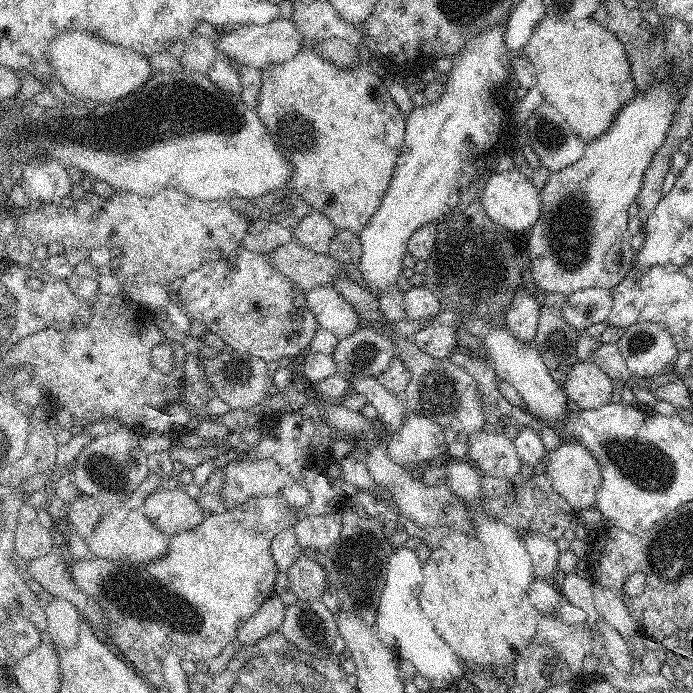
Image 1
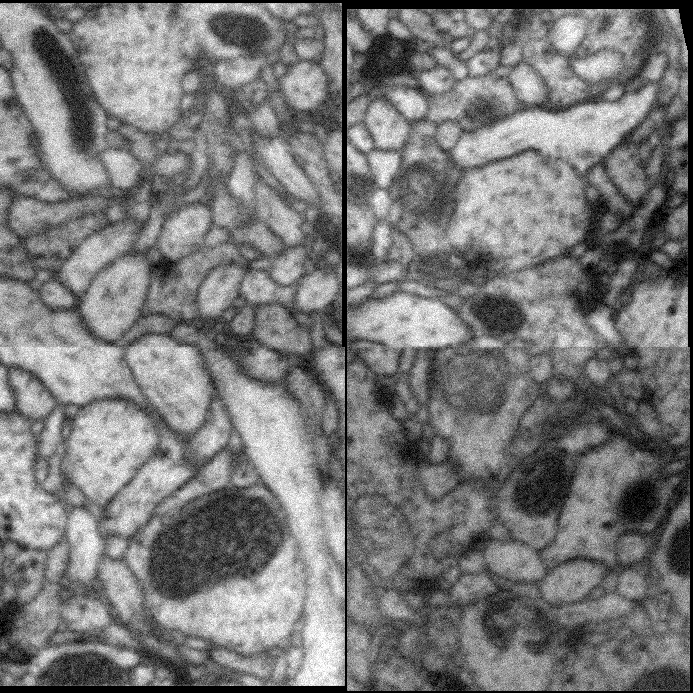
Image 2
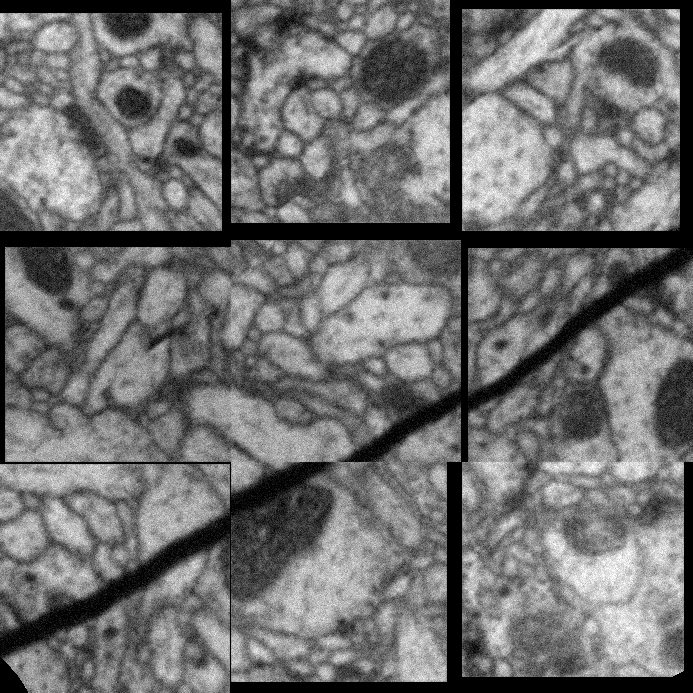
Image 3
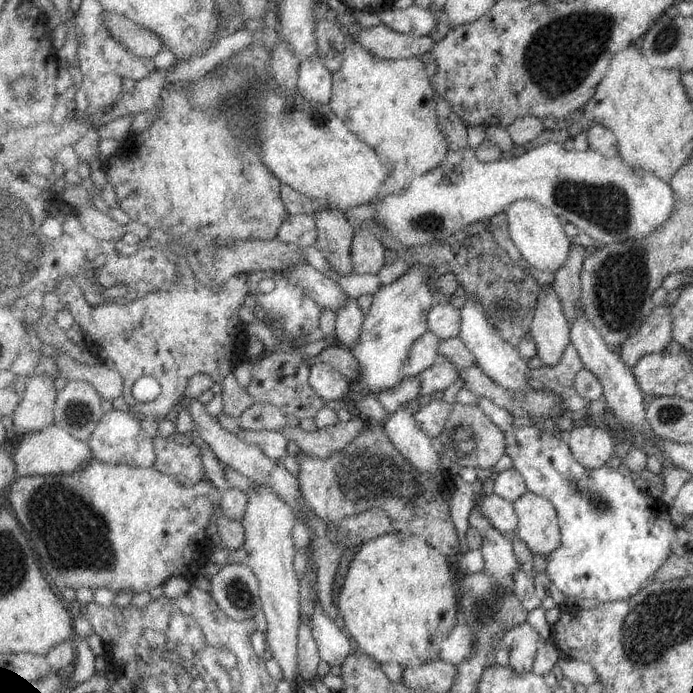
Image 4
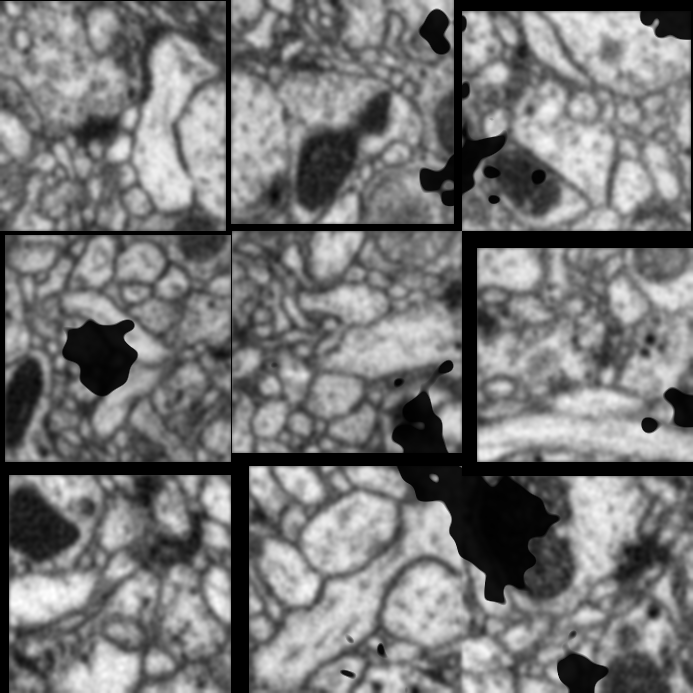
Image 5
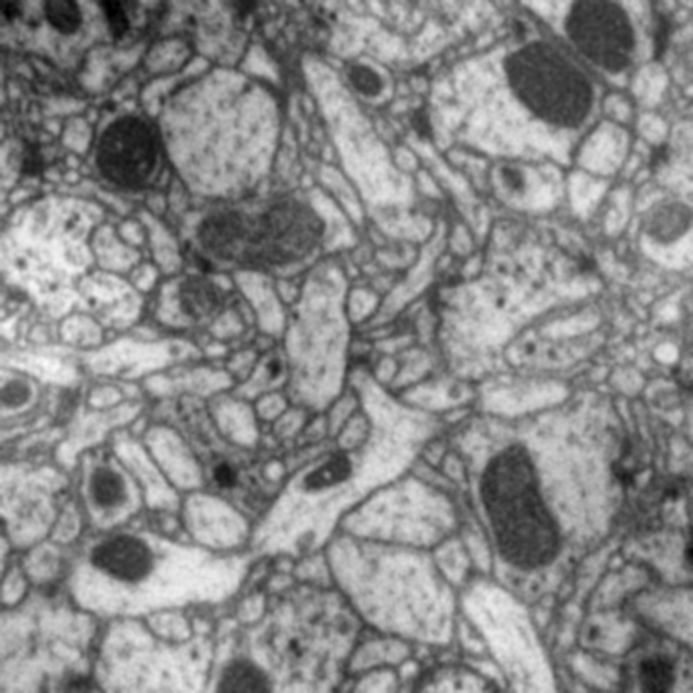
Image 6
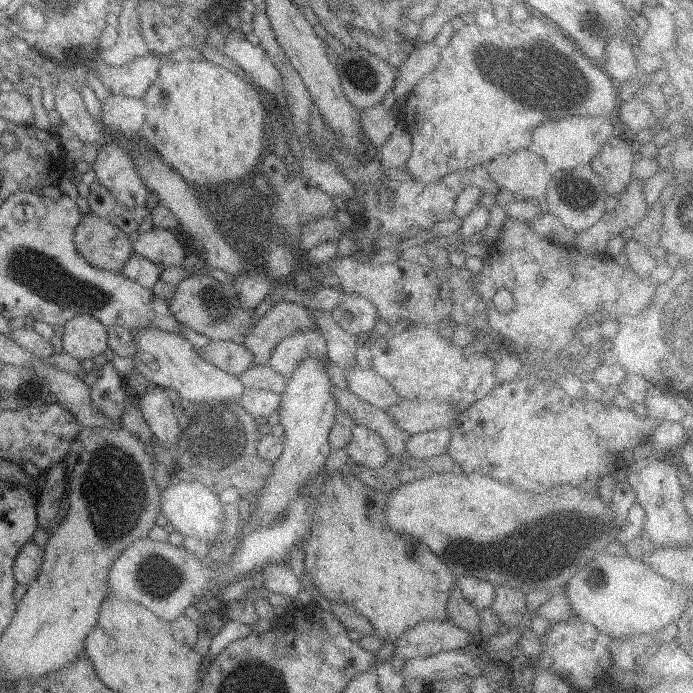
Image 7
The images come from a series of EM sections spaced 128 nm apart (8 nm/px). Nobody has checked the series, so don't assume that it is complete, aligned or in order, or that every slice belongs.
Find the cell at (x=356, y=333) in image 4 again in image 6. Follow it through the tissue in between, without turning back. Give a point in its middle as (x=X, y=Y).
(x=128, y=574)

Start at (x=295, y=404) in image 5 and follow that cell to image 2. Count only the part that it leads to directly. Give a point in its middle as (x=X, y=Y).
(x=315, y=292)

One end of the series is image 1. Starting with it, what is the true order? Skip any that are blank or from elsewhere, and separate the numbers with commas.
1, 7, 4, 6, 3, 2, 5

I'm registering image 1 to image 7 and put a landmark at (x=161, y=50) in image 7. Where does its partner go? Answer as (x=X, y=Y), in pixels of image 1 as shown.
(x=509, y=670)

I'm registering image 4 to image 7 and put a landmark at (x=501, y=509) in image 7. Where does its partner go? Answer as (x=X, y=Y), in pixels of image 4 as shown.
(x=258, y=141)

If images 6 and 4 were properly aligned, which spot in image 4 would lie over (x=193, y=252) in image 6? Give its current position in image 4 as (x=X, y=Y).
(x=458, y=488)

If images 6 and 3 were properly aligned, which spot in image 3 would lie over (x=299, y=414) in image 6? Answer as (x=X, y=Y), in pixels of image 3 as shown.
(x=282, y=349)

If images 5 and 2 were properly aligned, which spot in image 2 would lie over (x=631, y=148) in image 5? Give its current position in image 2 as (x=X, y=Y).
(x=601, y=587)

